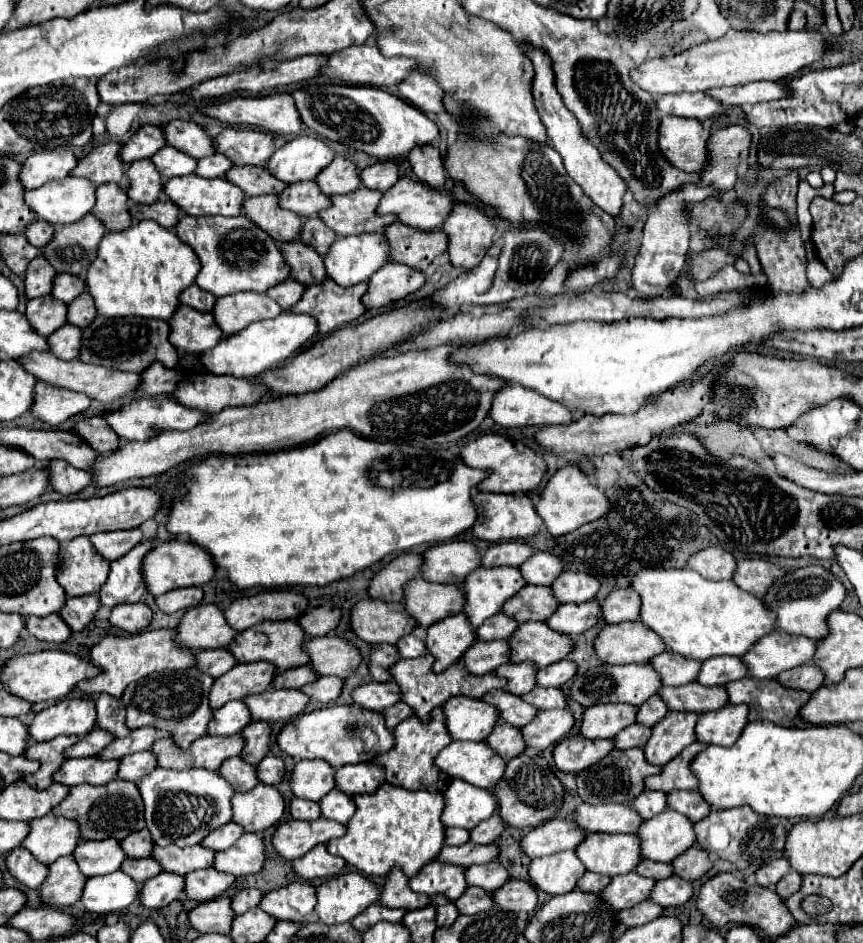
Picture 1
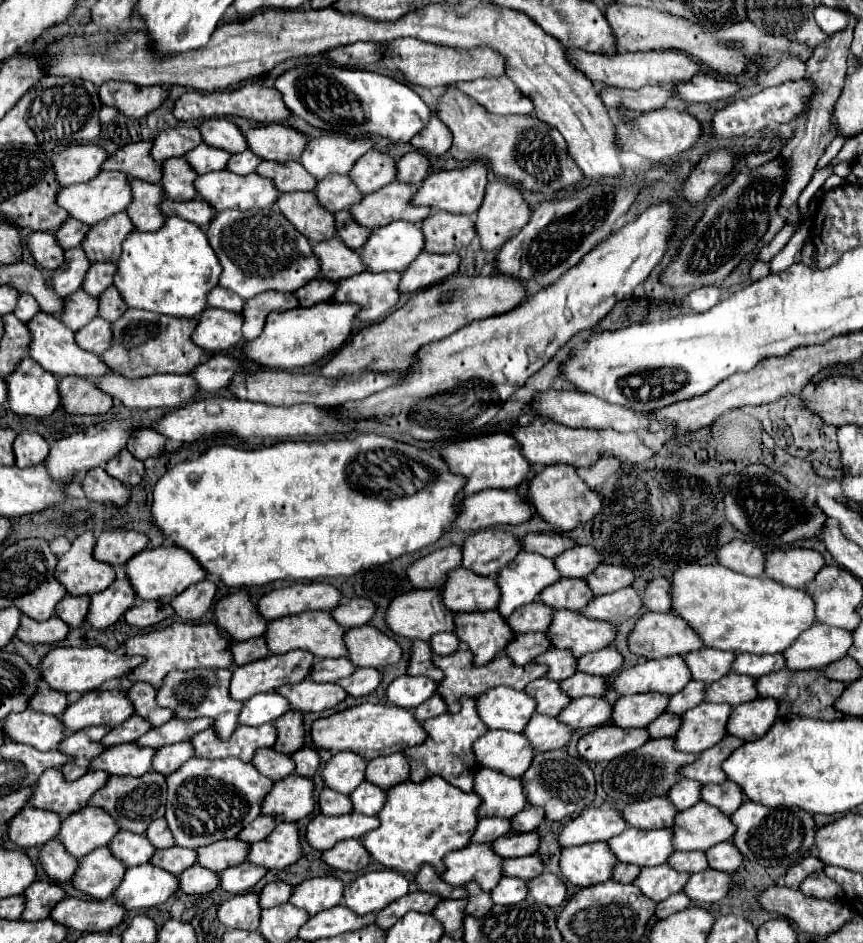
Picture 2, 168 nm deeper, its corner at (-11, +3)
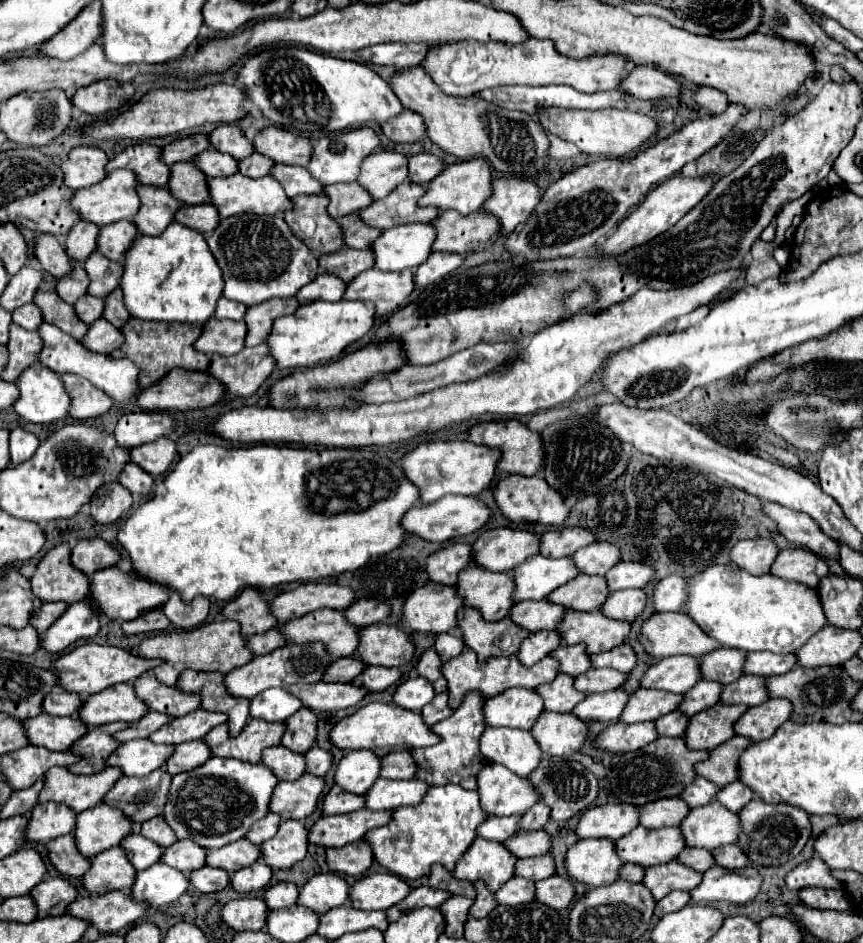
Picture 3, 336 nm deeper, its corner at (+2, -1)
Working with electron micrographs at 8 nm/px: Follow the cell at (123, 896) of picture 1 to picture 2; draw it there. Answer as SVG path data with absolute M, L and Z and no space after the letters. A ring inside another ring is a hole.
M139 864L125 870L125 876L115 888L113 898L119 906L137 910L163 904L175 890L177 876L151 864Z

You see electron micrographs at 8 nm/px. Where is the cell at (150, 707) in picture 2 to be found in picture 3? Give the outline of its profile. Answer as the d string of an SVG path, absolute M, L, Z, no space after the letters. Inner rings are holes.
M142 674L134 682L136 694L156 712L164 712L170 716L184 716L188 712L194 712L200 708L200 696L182 692L176 686L160 684L152 674Z

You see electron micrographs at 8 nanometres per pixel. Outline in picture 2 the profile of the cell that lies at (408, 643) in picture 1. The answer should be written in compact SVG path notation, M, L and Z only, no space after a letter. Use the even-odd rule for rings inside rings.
M443 632L443 634L435 634L431 640L429 640L429 646L435 654L449 654L449 652L455 652L457 646L459 646L459 638L453 634L453 632Z

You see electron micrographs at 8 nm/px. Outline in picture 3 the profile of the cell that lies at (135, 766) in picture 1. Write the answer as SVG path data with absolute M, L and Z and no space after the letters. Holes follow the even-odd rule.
M192 740L186 744L178 744L170 760L166 762L166 770L176 776L178 772L188 772L198 768L198 764L204 764L212 756L210 746L204 740Z

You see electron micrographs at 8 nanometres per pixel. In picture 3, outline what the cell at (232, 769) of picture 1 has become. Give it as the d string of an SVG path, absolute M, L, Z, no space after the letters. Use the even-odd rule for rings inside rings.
M272 746L264 750L262 762L280 778L280 780L298 780L306 772L304 754L288 750L284 746Z

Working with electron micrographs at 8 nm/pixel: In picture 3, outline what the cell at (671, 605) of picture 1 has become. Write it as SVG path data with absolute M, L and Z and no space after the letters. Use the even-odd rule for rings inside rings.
M716 564L710 566L704 574L688 578L688 602L684 606L684 612L714 640L718 640L726 648L738 648L744 652L754 650L768 650L774 654L790 654L796 652L810 636L814 636L818 630L822 630L828 620L820 602L820 596L814 588L794 582L794 580L782 580L774 574L746 574L736 564Z

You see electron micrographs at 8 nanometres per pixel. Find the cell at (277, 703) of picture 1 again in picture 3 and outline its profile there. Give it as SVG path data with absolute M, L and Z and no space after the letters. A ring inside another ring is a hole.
M318 682L318 684L294 684L290 692L298 696L304 706L312 708L314 712L328 712L340 710L348 706L356 706L368 690L356 684L332 684L332 682Z

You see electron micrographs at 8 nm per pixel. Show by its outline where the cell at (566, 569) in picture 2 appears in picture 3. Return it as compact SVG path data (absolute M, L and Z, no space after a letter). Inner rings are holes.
M596 542L586 548L580 548L574 556L576 566L582 570L582 574L590 576L602 576L606 574L614 564L622 562L622 552L618 546L608 542Z

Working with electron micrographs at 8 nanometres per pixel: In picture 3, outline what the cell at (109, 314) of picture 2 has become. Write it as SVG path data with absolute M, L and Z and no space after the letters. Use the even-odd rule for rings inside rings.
M116 288L108 298L106 298L106 310L104 310L104 318L114 324L116 328L122 328L122 324L126 324L126 318L130 318L130 314L126 312L124 300L122 300L122 290Z

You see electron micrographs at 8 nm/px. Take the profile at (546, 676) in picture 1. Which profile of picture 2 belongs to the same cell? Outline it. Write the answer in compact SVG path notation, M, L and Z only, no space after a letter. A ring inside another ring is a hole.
M603 648L599 652L589 652L583 654L577 660L577 672L585 672L585 674L595 674L595 676L607 676L611 672L615 672L615 668L621 668L623 658L617 650L613 648Z

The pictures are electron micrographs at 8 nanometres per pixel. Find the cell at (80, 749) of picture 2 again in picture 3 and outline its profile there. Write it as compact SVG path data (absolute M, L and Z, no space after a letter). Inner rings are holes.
M112 722L112 724L104 724L104 726L96 726L92 728L86 736L82 736L78 740L78 744L74 744L70 750L78 756L82 756L82 760L74 766L70 766L70 770L74 774L94 774L94 772L102 772L106 768L106 758L116 752L118 748L118 740L114 740L114 734L118 730L128 728L128 722Z

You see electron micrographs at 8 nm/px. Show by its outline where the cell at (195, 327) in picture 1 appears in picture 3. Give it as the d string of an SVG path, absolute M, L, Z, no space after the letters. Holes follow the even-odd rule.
M210 318L204 324L202 336L196 340L196 350L204 354L238 354L244 348L246 324L236 320L218 320Z

